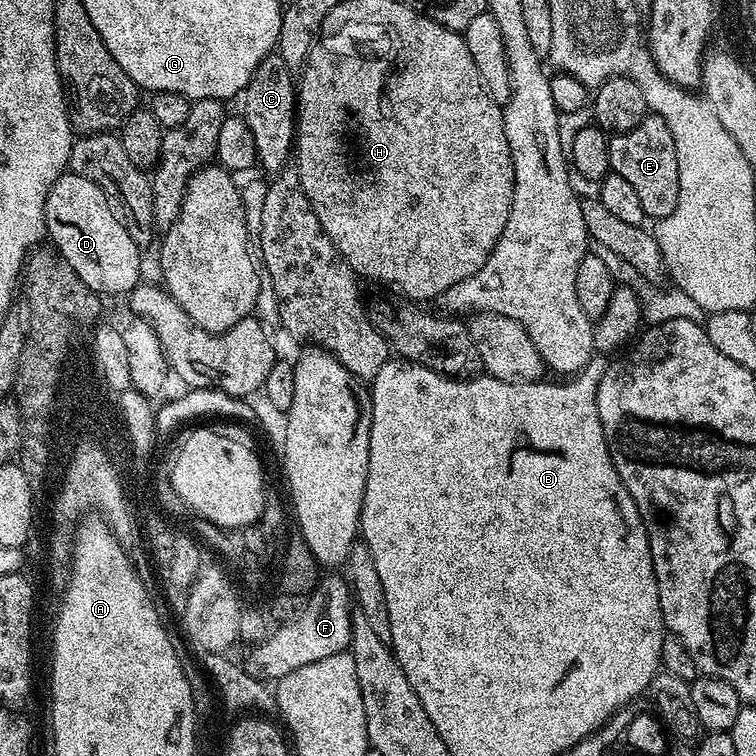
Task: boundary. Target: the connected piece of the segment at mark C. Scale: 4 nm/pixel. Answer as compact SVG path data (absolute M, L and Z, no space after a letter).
M273 54L262 60L258 70L250 78L250 82L244 87L242 101L244 109L242 115L246 126L250 126L250 134L254 134L254 146L259 167L265 168L271 174L279 174L285 171L287 162L294 152L294 137L296 135L296 90L297 77L286 66L286 62Z

